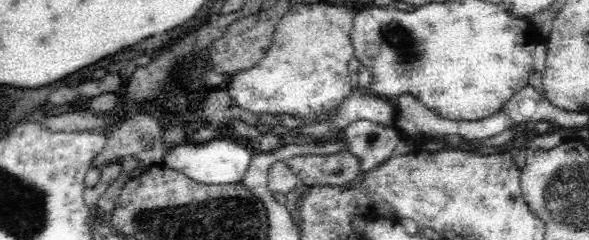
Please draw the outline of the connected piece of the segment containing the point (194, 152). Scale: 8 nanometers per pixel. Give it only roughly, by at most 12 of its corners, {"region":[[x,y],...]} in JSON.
{"region":[[252,145],[170,147],[162,163],[202,185],[238,185]]}

